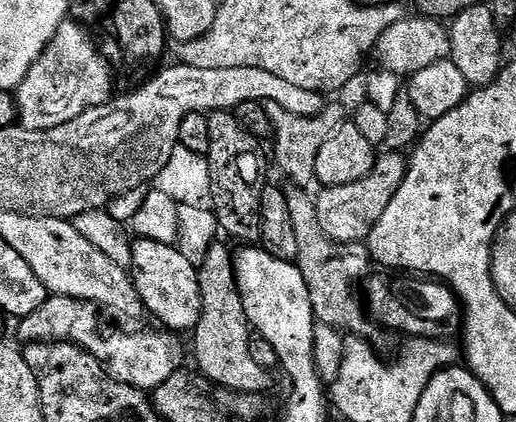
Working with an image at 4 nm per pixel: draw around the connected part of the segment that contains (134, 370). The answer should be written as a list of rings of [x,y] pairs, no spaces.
[[[51,295],[32,310],[32,314],[19,319],[18,336],[21,343],[69,342],[85,348],[98,359],[113,379],[134,388],[153,390],[158,388],[174,372],[183,367],[182,344],[177,335],[169,330],[160,332],[105,332],[98,321],[99,309],[87,300]]]

